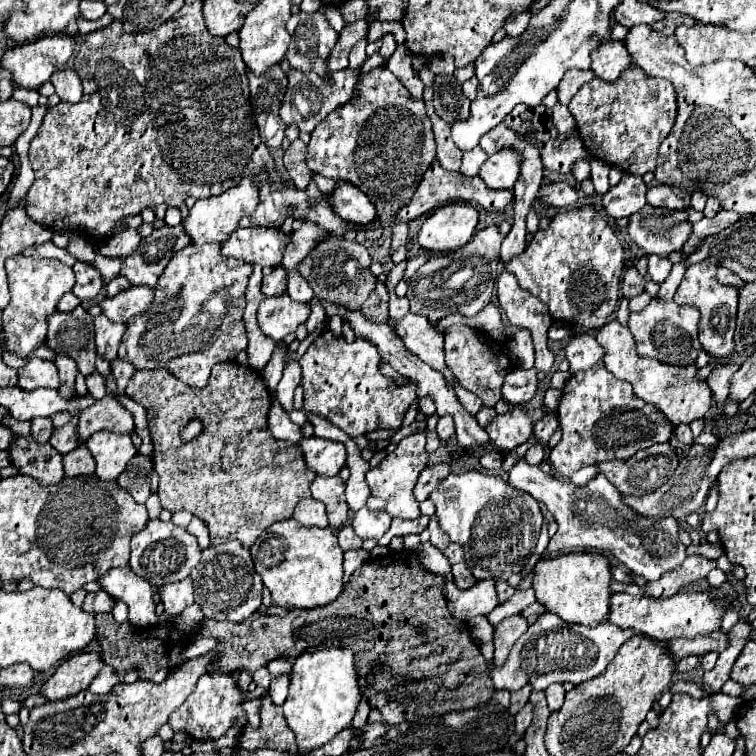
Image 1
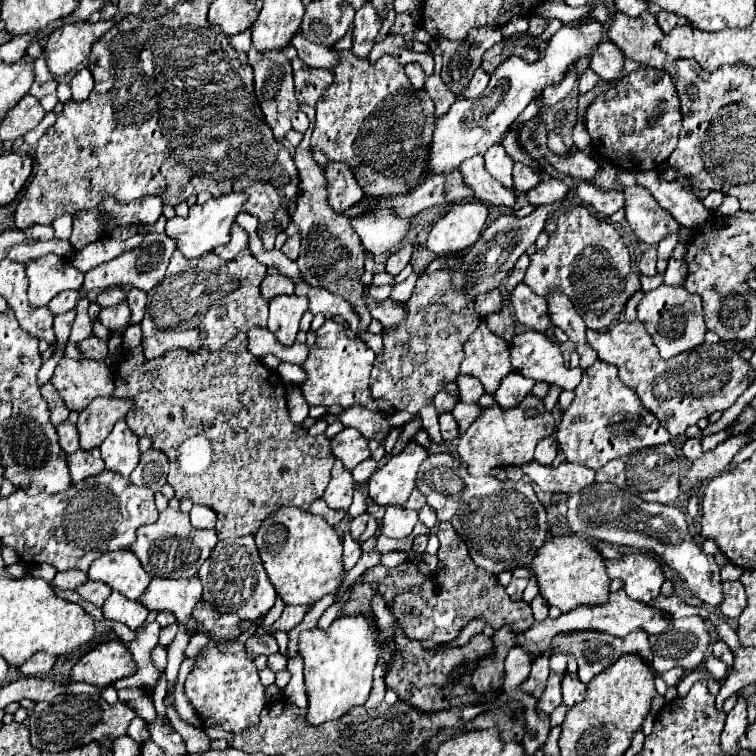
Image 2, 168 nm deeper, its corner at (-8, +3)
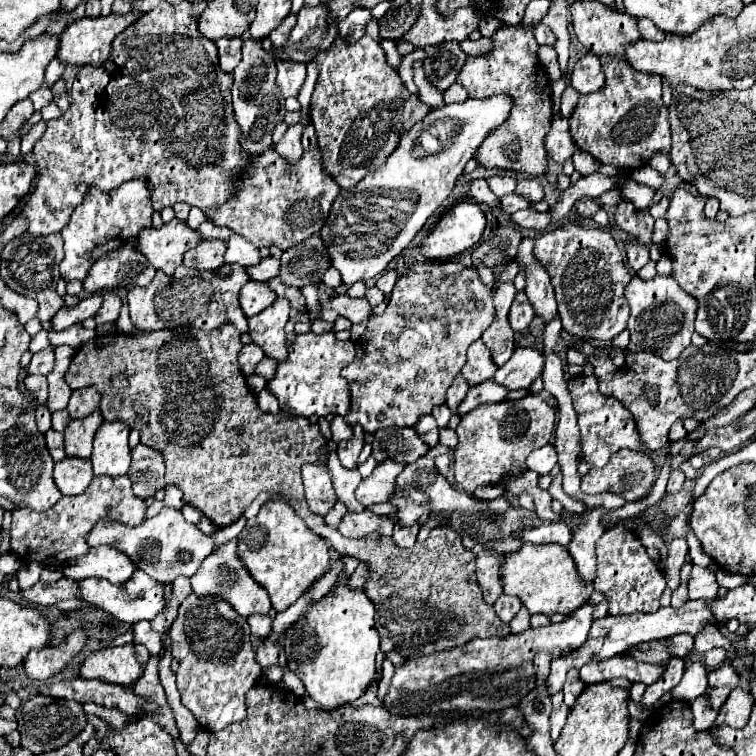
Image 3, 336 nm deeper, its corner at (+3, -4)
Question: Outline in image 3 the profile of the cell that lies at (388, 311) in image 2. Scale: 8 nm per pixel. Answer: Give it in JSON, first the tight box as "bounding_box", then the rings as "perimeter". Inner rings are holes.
{"bounding_box":[318,290,372,324],"perimeter":[[[318,290],[318,300],[324,308],[334,308],[340,316],[348,318],[352,324],[368,320],[372,314],[372,306],[368,304],[366,298],[350,298],[348,294],[332,298],[332,296]]]}

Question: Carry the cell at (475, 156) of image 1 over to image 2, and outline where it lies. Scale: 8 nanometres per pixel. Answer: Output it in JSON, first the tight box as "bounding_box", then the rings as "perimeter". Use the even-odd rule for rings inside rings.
{"bounding_box":[485,145,513,187],"perimeter":[[[493,145],[485,155],[485,169],[491,177],[495,177],[497,181],[501,181],[505,187],[511,187],[511,167],[513,167],[513,161],[511,157],[503,151],[501,145]]]}

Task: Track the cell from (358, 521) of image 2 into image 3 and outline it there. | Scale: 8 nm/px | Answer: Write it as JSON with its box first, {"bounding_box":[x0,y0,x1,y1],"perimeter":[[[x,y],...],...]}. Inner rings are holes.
{"bounding_box":[338,510,394,538],"perimeter":[[[368,510],[356,514],[356,512],[346,512],[344,518],[340,520],[338,530],[346,536],[346,538],[362,538],[366,534],[372,532],[380,532],[382,536],[392,536],[394,530],[394,522],[388,520],[386,516],[376,516]]]}

